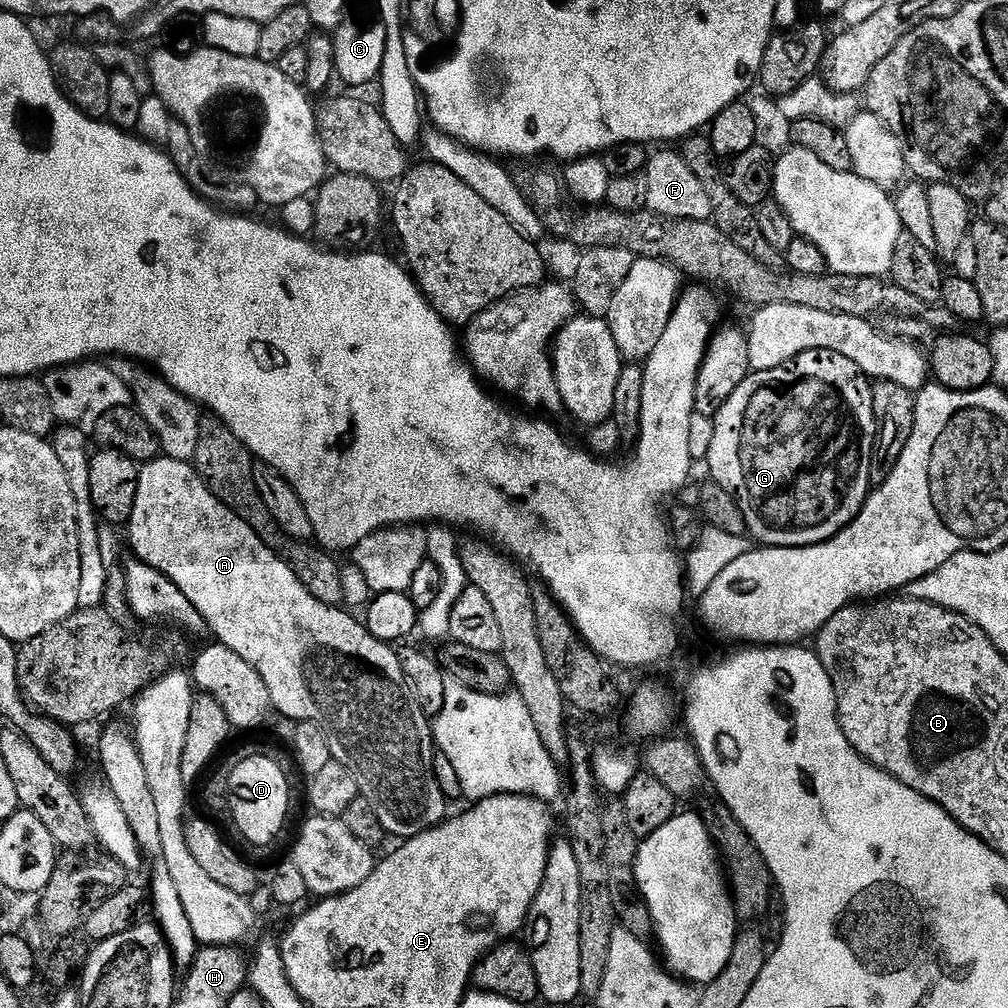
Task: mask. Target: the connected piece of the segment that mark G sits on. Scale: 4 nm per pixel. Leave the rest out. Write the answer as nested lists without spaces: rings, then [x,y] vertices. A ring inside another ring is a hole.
[[[806,350],[798,354],[790,362],[782,366],[774,366],[774,370],[752,372],[726,398],[726,406],[714,418],[714,438],[710,441],[710,454],[706,467],[712,471],[711,479],[722,486],[736,499],[744,515],[751,539],[770,548],[805,548],[811,544],[821,544],[834,538],[862,510],[868,501],[868,493],[872,479],[870,478],[870,458],[872,447],[876,441],[876,415],[874,414],[873,381],[864,375],[863,370],[854,366],[850,358],[842,354],[834,354],[834,350]]]

